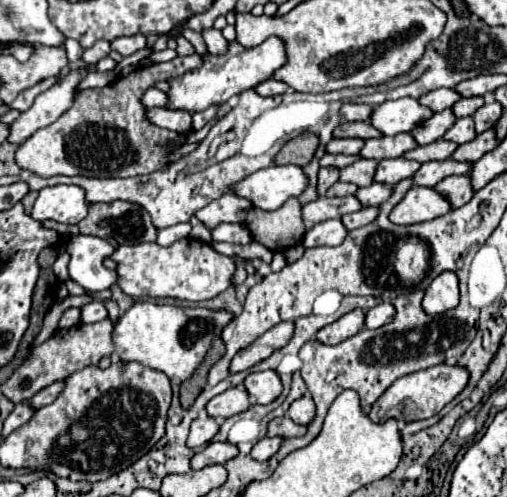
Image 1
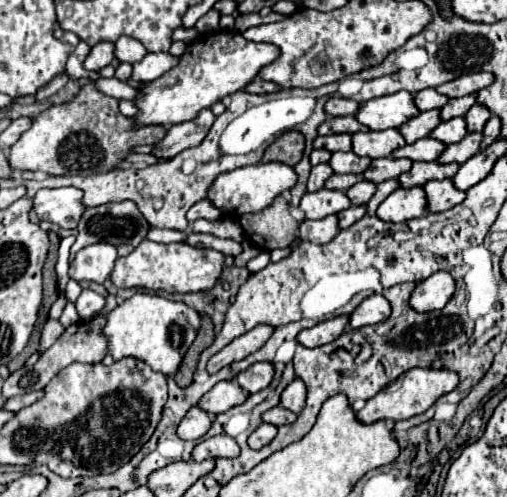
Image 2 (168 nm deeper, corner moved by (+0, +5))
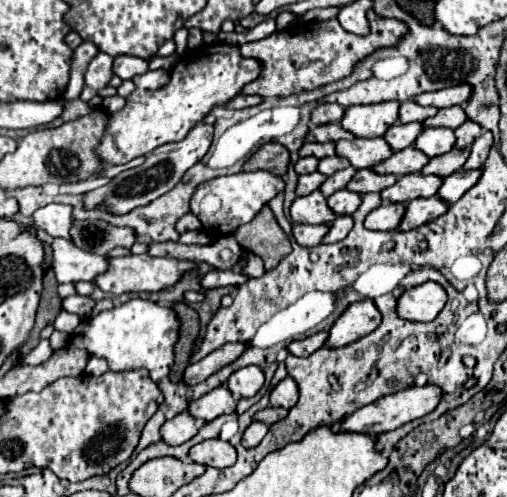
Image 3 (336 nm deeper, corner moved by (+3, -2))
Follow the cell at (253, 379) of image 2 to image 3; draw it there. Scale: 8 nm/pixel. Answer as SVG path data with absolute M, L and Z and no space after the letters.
M246 366L228 378L228 388L236 398L252 398L264 386L264 372L260 366Z

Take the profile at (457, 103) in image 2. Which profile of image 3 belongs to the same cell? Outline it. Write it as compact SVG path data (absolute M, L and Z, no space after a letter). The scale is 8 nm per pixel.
M456 106L456 108L442 108L438 110L438 114L434 118L428 118L424 120L422 124L426 128L434 128L434 126L446 126L446 128L452 128L456 130L460 124L466 122L466 112L462 106Z

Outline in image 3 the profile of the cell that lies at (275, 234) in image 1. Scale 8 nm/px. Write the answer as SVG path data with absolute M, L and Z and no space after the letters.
M264 206L258 216L252 222L240 226L234 236L244 250L250 250L264 260L266 270L278 266L278 262L292 252L292 244L278 226L270 206Z

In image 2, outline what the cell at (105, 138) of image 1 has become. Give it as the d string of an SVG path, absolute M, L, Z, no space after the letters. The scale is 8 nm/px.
M87 83L79 95L71 103L55 105L43 111L33 119L33 125L19 137L19 141L9 151L9 165L11 169L27 169L27 171L43 171L47 175L93 175L93 173L107 173L115 169L125 155L131 153L135 145L155 145L165 137L163 127L133 127L133 119L125 117L117 109L117 99L103 95L95 89L93 83Z

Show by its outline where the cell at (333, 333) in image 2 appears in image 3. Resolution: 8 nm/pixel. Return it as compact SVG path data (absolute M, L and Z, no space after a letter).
M318 332L314 336L308 336L304 340L294 340L292 344L288 344L288 352L292 356L310 356L312 352L316 352L318 348L322 348L328 340L328 332Z

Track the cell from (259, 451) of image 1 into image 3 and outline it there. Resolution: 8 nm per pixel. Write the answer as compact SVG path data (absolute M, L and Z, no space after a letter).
M252 422L248 430L242 436L242 446L244 448L254 448L262 442L262 438L268 434L268 426L264 422Z

